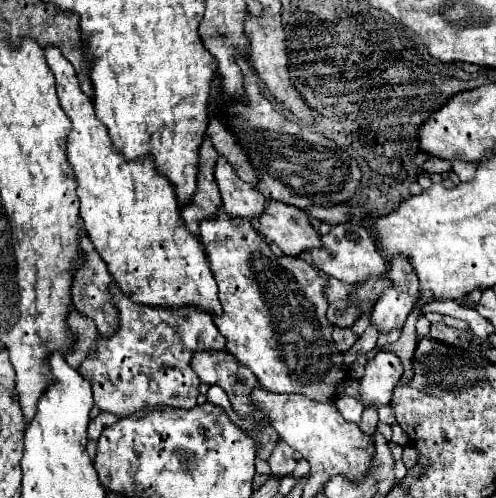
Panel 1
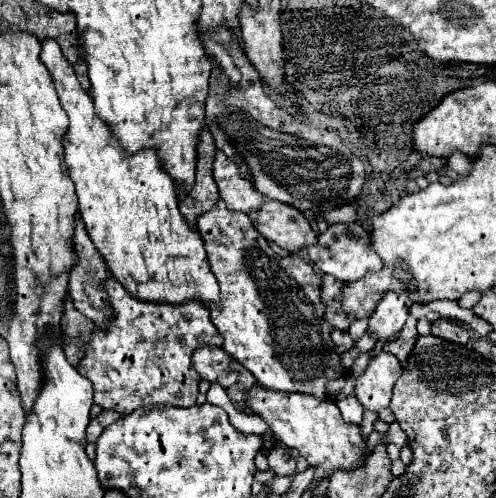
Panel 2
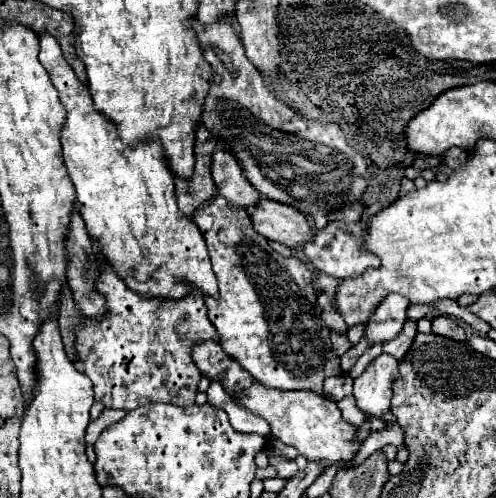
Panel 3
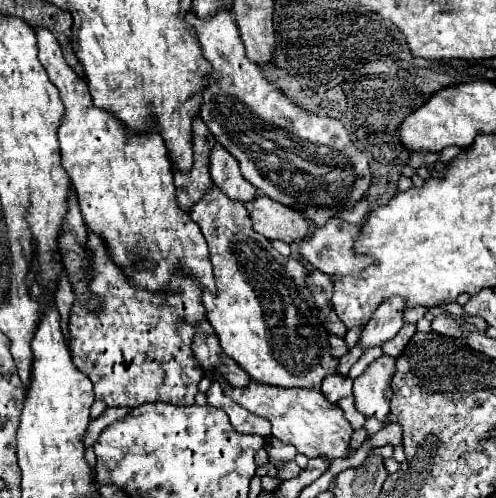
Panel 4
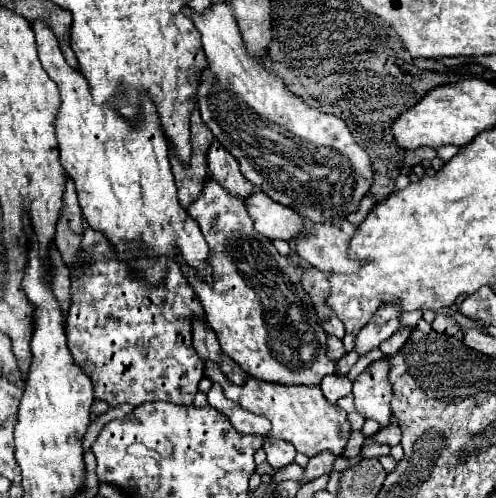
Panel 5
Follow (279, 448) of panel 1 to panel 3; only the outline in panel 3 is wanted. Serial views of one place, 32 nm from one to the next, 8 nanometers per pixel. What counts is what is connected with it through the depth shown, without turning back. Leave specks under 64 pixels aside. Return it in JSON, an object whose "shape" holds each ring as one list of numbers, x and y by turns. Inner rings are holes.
{"shape":[[270,454,268,458,269,464,275,468,278,477,290,479,297,474,298,466,294,460,288,460,276,454]]}

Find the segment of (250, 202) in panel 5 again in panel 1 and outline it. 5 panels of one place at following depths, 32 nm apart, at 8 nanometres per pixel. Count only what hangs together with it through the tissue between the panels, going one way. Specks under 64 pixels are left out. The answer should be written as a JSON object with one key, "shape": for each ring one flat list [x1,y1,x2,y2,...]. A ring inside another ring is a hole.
{"shape":[[268,202,266,212,258,220,258,232,288,256,300,256,304,250,320,248,320,234,312,228,306,212,290,204]]}

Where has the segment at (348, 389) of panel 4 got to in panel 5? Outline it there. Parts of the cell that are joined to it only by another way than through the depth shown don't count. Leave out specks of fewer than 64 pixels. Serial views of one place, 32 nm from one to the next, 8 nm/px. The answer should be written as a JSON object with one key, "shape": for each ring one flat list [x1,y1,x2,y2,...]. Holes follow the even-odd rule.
{"shape":[[336,374,326,375,320,385,326,394,326,400,334,404,338,398,348,396,352,392,352,382,348,378,338,378]]}

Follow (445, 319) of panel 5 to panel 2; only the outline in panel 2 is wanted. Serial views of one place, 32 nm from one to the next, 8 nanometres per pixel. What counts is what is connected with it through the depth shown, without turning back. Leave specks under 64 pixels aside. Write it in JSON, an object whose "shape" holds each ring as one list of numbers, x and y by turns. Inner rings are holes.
{"shape":[[438,320,432,324,432,334,438,336,438,338,444,338,448,342,456,342,456,344,468,344,470,340,470,334,468,330,464,330,462,326,456,326,452,322,446,322,446,320]]}

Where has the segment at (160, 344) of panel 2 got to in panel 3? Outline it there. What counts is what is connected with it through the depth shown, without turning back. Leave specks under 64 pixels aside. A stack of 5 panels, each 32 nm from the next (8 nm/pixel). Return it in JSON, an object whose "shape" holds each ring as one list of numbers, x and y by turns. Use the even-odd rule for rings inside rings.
{"shape":[[98,256,102,262,102,276,96,286,106,296,108,314,96,322,96,320,82,320,82,326,76,328,76,350,78,360,74,366,78,372,86,374,94,384,94,398,96,402,102,402,106,408,120,408,120,410,134,410,144,404,174,404,174,406,192,406,194,398,198,394,198,382,202,374,198,372,196,364,192,362,192,348,200,342,220,342,220,336,212,322,208,320,208,312,204,306,204,300,198,292,182,298,182,300,156,300,156,298,142,298,136,292,132,292,118,276,116,272,104,262,102,256]]}

